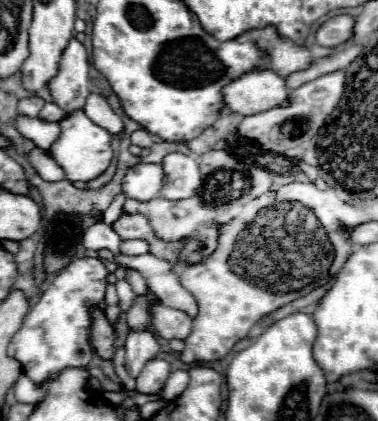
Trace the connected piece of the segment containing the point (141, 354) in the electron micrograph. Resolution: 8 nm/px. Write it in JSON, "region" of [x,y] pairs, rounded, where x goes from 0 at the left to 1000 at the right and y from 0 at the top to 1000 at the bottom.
{"region":[[[344,786],[333,800],[333,881],[349,895],[365,895],[381,867],[418,848],[423,819],[397,786]]]}

